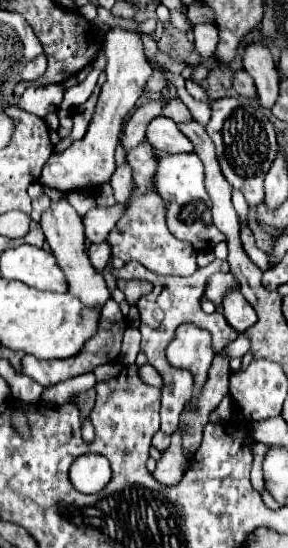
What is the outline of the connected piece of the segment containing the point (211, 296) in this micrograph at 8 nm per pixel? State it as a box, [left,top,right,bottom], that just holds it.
[205,273,239,309]

